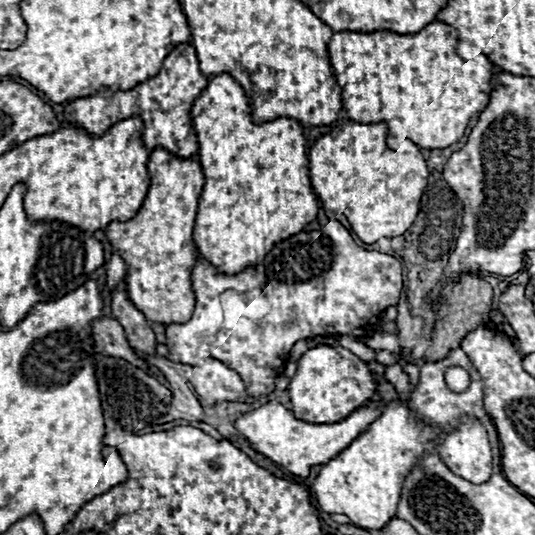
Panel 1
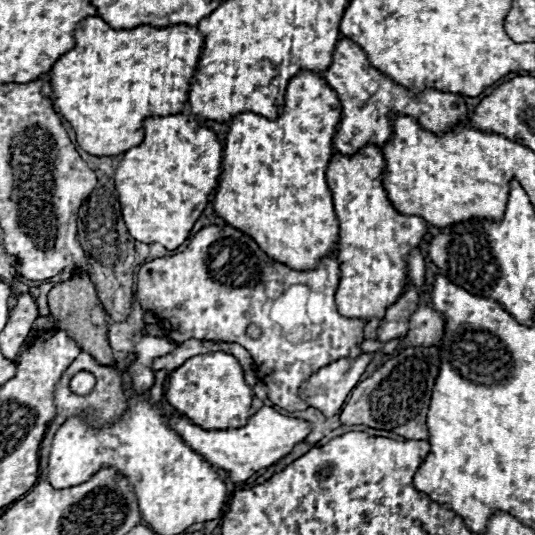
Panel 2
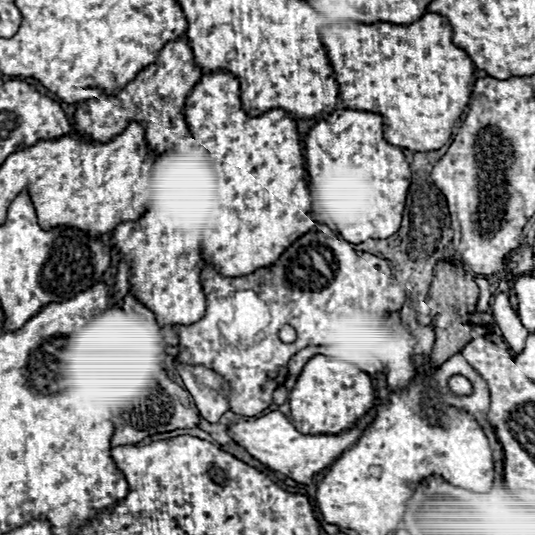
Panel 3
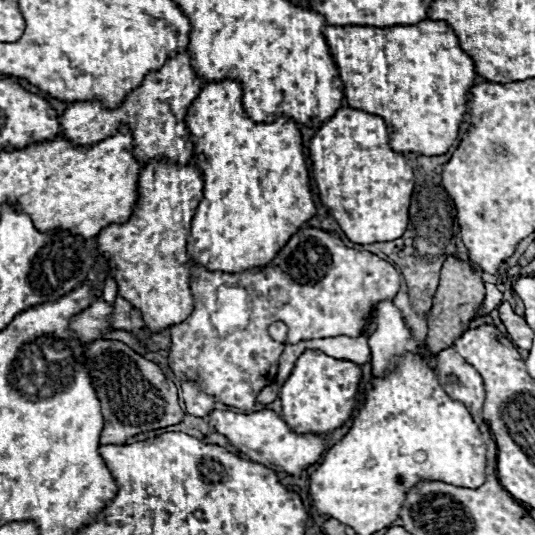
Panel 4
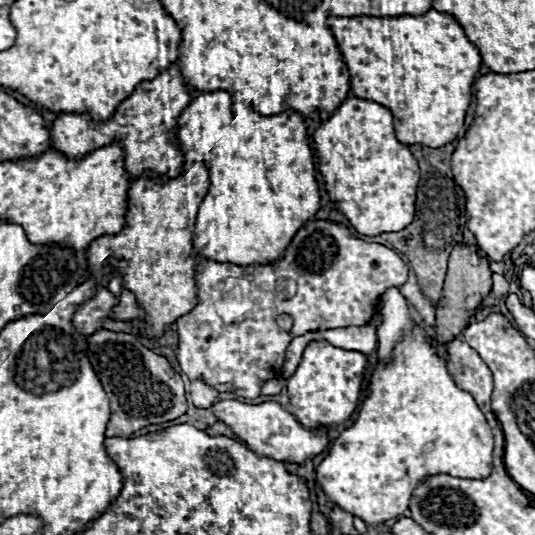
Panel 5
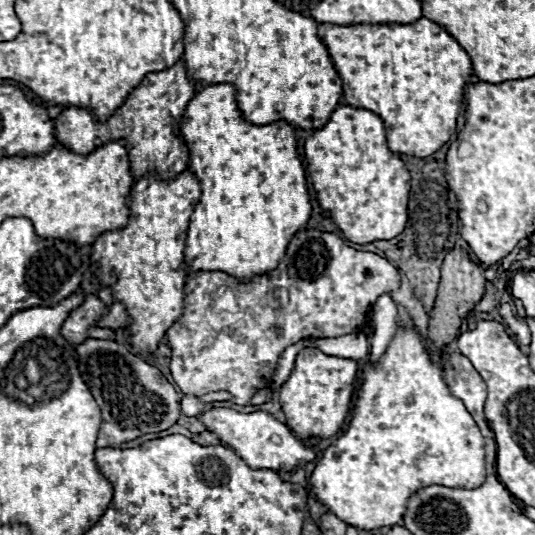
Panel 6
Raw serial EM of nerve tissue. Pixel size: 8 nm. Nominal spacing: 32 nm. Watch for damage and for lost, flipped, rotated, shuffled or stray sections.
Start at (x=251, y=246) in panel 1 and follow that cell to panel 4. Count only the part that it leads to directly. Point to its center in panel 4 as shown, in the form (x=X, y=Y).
(x=257, y=195)

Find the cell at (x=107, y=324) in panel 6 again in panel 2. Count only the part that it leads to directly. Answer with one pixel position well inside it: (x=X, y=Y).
(x=395, y=323)

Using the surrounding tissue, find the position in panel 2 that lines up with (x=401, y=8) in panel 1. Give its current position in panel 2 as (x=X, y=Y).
(x=128, y=1)

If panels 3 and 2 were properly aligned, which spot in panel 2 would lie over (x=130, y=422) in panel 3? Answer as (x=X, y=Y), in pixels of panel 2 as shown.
(x=411, y=418)

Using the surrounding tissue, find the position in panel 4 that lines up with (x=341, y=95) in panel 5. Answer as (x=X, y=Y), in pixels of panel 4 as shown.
(x=334, y=104)

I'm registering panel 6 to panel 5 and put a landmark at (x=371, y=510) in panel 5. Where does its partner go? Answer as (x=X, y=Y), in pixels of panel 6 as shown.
(x=364, y=519)

